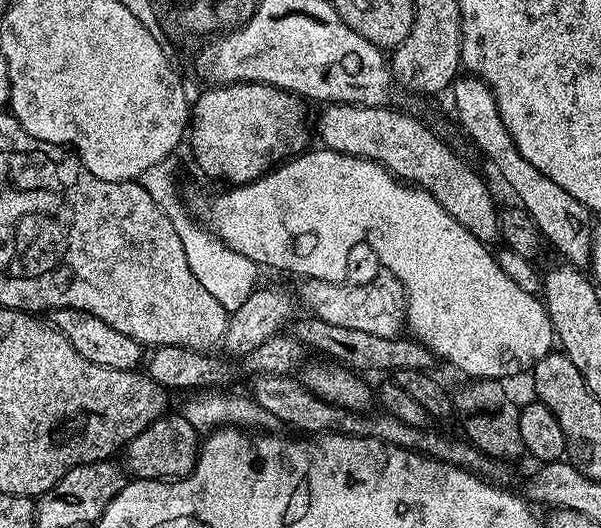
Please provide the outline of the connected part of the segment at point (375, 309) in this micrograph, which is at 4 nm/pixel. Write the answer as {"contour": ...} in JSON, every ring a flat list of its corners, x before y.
{"contour":[[384,276,381,282,364,282,361,286,348,286,344,282,323,282,317,278,309,278,299,284,299,301,303,305,305,302,312,309,309,310,311,317,326,320,326,324,338,324,338,328,354,328,358,332,370,332,373,336,387,338,395,338,405,329,404,285,394,277]]}

